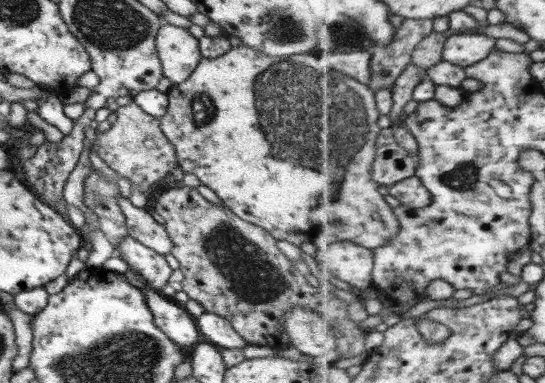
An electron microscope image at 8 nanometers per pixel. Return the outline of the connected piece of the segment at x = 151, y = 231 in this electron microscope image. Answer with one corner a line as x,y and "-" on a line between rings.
117,195
117,206
125,216
125,229
128,237
149,247
158,255
165,256
171,251
171,241
165,229
151,218
150,211
133,206
127,198

